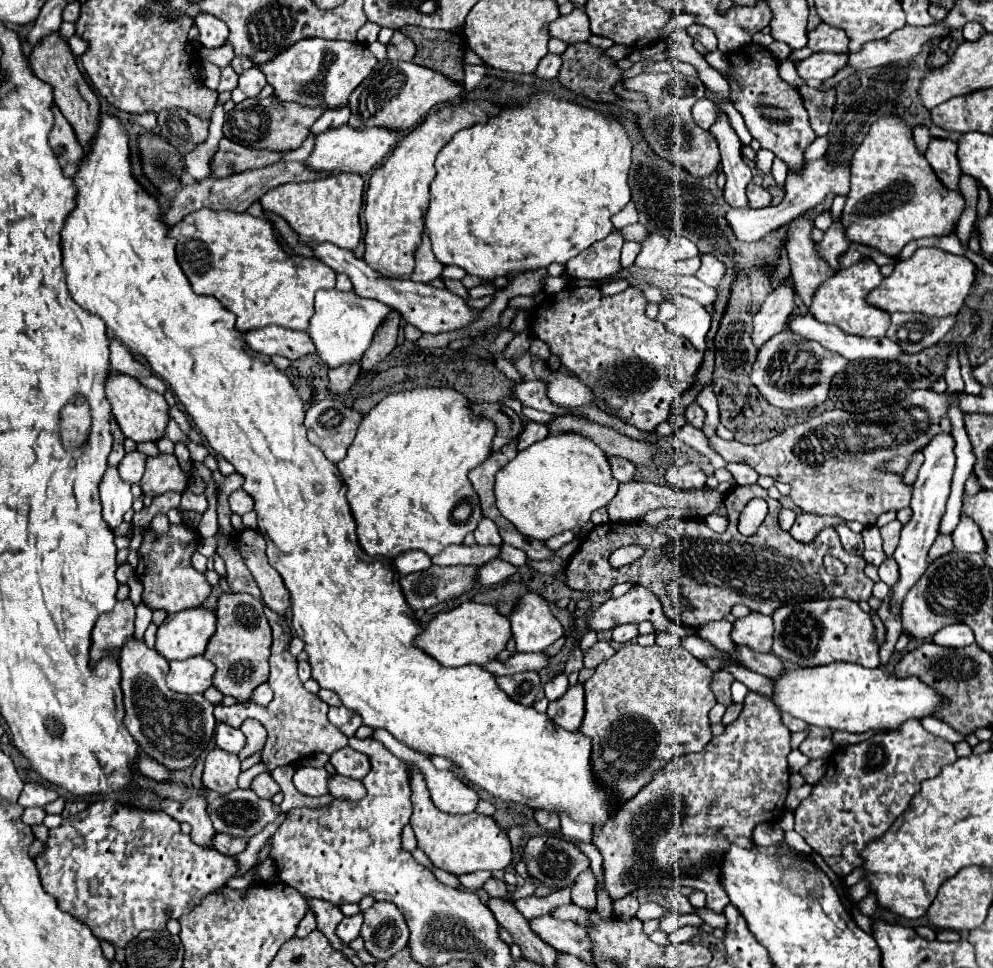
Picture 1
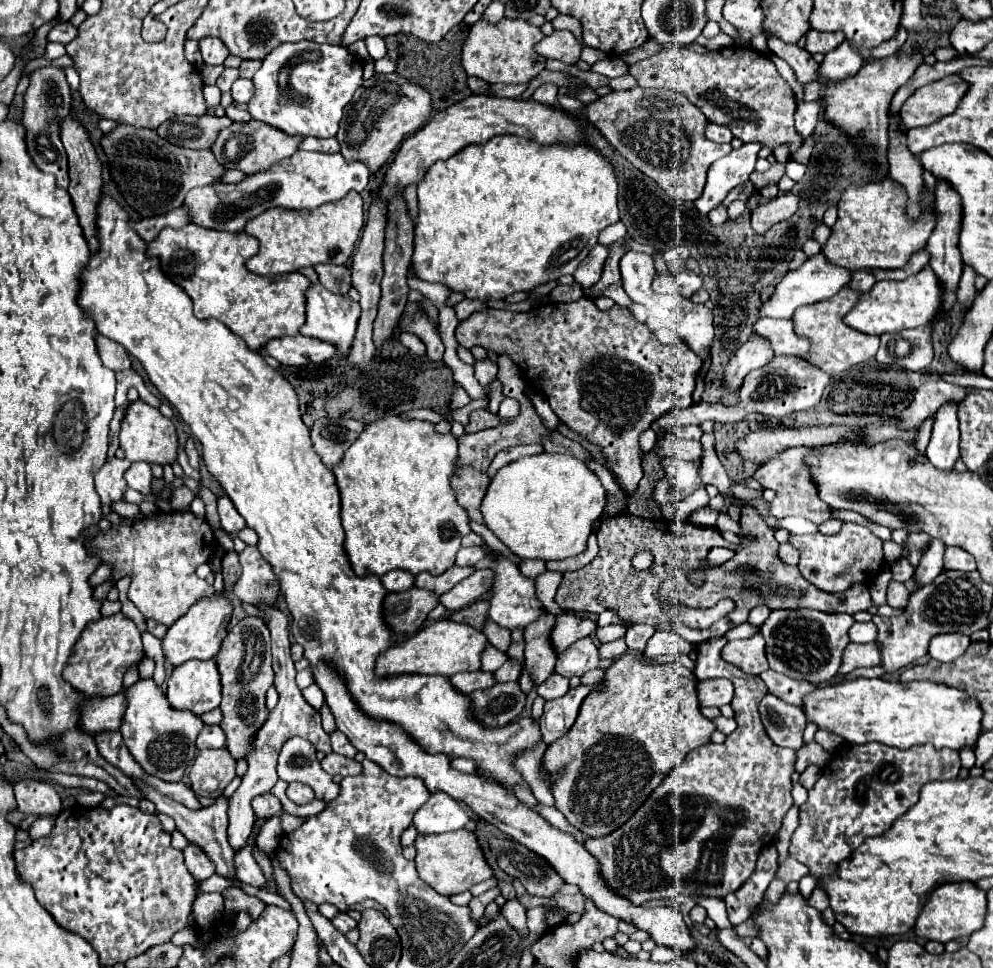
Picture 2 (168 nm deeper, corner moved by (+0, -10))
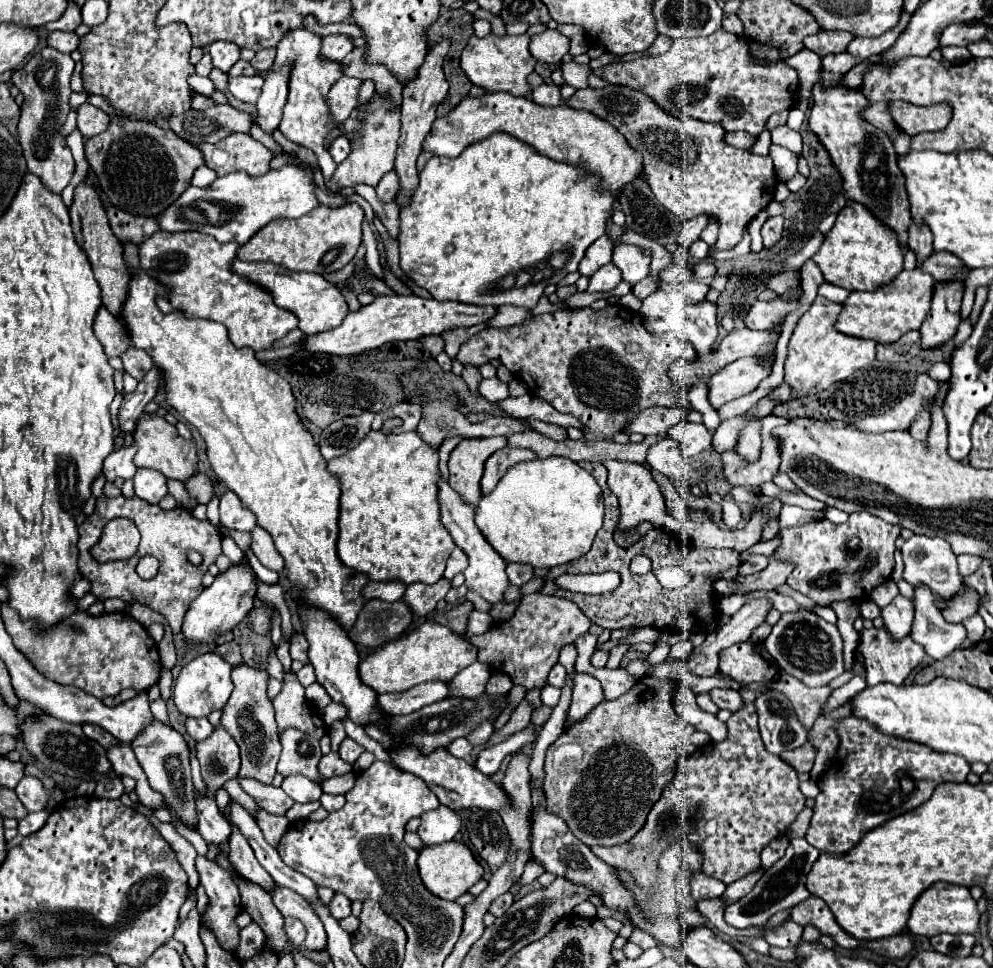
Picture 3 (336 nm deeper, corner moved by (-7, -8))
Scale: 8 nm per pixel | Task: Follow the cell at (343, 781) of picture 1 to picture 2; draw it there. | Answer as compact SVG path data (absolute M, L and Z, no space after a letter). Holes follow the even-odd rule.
M299 736L283 744L277 760L277 774L285 782L311 786L315 796L325 802L331 802L339 792L339 784L335 784L333 778L321 770L313 744Z

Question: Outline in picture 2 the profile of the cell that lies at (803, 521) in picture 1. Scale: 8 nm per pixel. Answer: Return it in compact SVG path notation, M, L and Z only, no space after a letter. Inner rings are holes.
M781 544L779 546L779 558L783 564L795 566L797 564L797 550L793 550L793 546L789 546L789 544Z

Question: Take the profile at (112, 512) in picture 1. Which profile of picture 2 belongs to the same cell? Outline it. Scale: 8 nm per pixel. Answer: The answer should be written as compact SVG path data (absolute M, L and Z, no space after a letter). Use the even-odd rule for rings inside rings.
M107 458L103 468L95 474L95 488L103 504L111 504L117 500L123 500L123 490L127 488L127 482L123 474L131 466L129 460L119 458Z

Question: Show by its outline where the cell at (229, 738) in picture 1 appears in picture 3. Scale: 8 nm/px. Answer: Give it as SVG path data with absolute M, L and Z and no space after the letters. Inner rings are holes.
M188 718L186 730L194 740L200 742L200 740L206 740L214 732L214 726L208 722L208 718Z

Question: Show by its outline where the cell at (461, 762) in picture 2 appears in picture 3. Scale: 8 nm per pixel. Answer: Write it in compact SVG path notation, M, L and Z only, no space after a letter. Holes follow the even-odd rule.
M524 728L516 734L512 734L508 740L500 742L500 744L494 744L494 746L488 746L484 748L478 758L476 758L476 768L488 776L492 776L500 762L508 756L508 754L514 754L516 750L520 750L522 744L528 744L528 742L534 742L534 734L532 734L532 728Z

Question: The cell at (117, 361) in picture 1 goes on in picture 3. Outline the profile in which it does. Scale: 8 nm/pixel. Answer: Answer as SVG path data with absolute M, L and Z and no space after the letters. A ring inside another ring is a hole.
M104 306L94 320L94 334L108 356L122 356L130 348L130 338L124 324L116 320L116 316L112 316Z

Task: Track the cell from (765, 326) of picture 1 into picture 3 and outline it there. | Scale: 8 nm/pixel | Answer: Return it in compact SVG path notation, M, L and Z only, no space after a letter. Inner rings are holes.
M740 358L732 364L726 364L708 380L708 402L712 408L720 408L722 404L736 400L740 396L750 394L758 388L758 384L768 378L772 372L770 358Z

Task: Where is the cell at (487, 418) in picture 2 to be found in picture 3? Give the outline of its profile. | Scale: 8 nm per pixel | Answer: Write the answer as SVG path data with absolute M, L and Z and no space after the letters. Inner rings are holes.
M464 366L462 378L464 378L464 382L468 384L470 392L476 392L476 396L480 396L480 392L478 392L478 384L482 382L482 376L480 376L478 368L476 368L476 366Z

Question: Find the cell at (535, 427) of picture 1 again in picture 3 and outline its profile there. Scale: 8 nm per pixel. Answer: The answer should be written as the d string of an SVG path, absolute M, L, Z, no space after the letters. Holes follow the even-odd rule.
M502 448L494 452L484 466L484 476L482 476L482 494L490 494L498 480L506 474L506 470L522 460L534 460L536 454L530 448Z

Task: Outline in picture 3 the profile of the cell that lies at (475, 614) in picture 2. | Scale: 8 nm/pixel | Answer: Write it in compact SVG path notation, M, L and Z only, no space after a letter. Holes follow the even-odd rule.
M464 600L464 602L460 602L458 606L452 606L452 608L448 608L446 612L436 614L434 620L440 622L440 624L446 624L446 626L452 628L456 634L464 634L466 628L468 628L468 616L470 616L472 610L474 610L474 604L468 602L468 600Z

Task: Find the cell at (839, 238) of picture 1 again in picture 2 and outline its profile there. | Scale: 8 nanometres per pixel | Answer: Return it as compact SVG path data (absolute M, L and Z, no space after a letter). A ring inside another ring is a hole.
M815 254L809 260L805 260L805 264L799 270L793 270L793 272L785 274L785 278L777 284L775 292L771 294L771 298L765 304L761 304L759 316L761 318L763 316L769 316L769 318L791 318L795 308L835 296L849 280L851 280L851 272L849 270L841 270L839 266L827 266L825 258L821 254Z

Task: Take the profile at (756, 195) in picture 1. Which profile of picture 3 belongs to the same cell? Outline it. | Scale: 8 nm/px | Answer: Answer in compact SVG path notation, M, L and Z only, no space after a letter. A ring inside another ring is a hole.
M772 216L764 222L762 226L762 238L764 238L764 248L774 246L780 236L782 236L782 226L784 226L784 218L782 216Z

